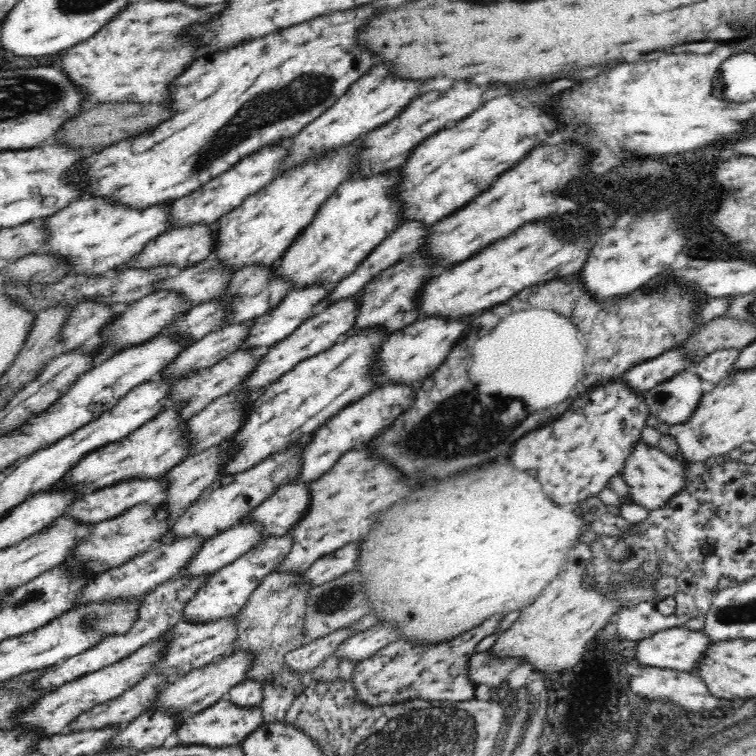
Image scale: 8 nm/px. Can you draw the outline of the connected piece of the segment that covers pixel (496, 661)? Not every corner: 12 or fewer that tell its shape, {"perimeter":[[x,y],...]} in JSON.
{"perimeter":[[474,653],[469,679],[495,688],[514,668],[524,664],[515,656]]}

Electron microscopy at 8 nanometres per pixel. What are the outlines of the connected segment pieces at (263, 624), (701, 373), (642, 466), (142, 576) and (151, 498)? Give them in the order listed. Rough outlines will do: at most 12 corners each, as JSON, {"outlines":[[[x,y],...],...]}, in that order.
{"outlines":[[[304,573],[269,574],[236,615],[264,722],[304,690],[285,654],[307,641]],[[715,350],[692,368],[716,384],[736,370],[739,350]],[[640,441],[623,479],[630,498],[662,508],[688,481],[686,464]],[[178,536],[100,573],[76,605],[151,593],[181,575],[204,538]],[[130,478],[74,501],[65,516],[96,524],[163,503],[169,480]]]}

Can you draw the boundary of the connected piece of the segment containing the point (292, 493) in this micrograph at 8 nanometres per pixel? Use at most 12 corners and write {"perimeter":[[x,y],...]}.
{"perimeter":[[311,483],[283,484],[248,519],[284,536],[311,503]]}

